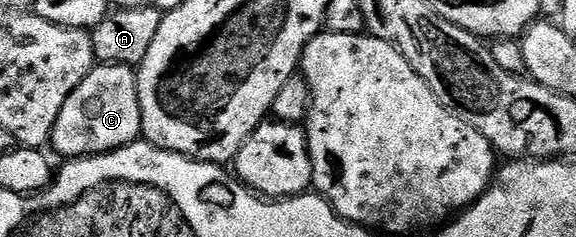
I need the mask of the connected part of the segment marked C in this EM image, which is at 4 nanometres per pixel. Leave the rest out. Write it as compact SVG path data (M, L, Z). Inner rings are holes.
M98 63L87 74L87 78L83 78L83 82L75 86L71 98L63 102L63 110L59 110L59 118L55 122L51 148L65 156L61 158L81 160L84 156L101 156L116 148L126 148L128 144L138 143L141 139L141 107L136 71L128 64Z

